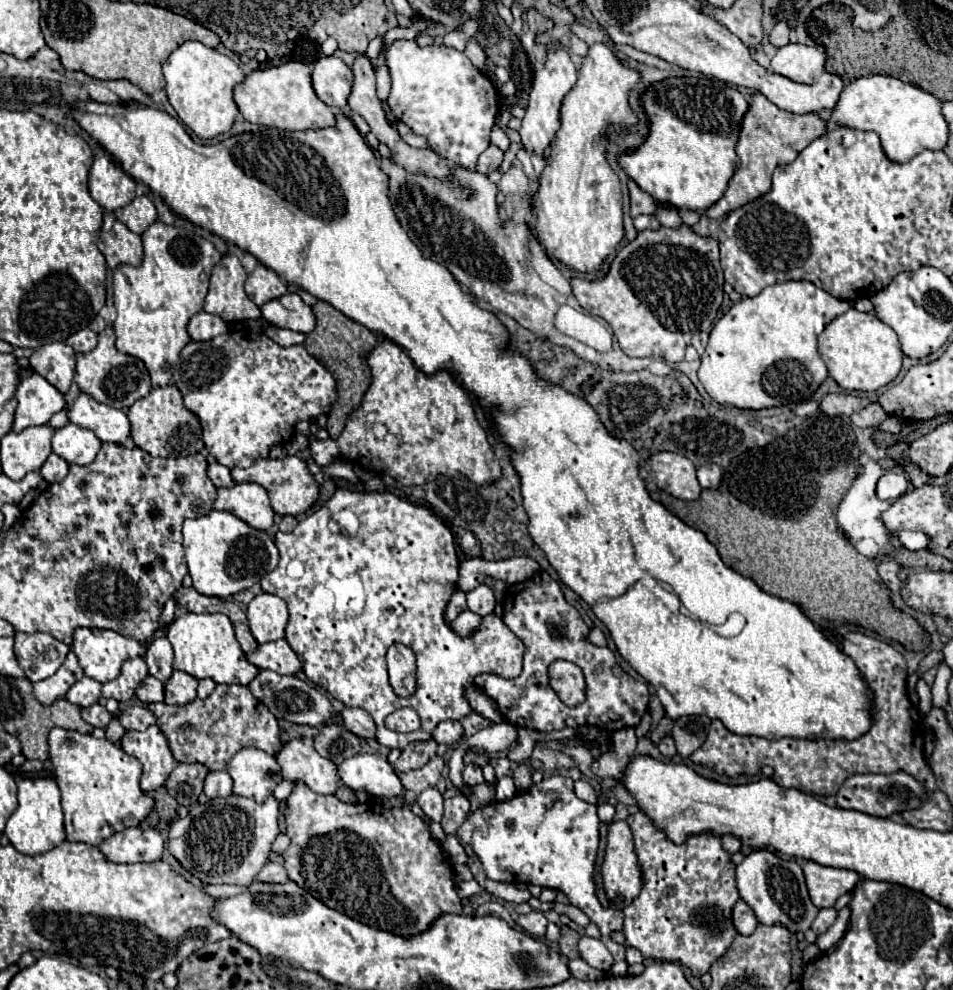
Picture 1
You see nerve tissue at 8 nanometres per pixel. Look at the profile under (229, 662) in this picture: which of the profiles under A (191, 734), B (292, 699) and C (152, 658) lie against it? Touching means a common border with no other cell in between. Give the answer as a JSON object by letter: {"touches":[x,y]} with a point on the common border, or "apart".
{"A":{"touches":[233,683]},"B":{"touches":[254,677]},"C":{"touches":[172,649]}}

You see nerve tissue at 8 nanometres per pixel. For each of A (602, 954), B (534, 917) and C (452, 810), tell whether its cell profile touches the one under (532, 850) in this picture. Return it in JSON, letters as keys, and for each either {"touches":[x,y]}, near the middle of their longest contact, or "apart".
{"A":{"touches":[607,948]},"B":"apart","C":{"touches":[461,823]}}

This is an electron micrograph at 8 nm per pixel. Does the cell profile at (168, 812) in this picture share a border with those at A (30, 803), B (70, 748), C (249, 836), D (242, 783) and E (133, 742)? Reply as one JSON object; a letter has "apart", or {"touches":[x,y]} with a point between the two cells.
{"A":"apart","B":{"touches":[153,802]},"C":{"touches":[173,821]},"D":"apart","E":{"touches":[155,789]}}

